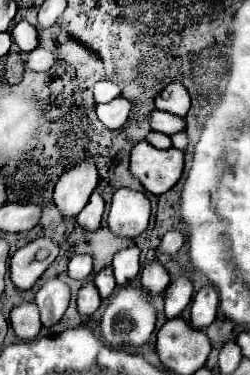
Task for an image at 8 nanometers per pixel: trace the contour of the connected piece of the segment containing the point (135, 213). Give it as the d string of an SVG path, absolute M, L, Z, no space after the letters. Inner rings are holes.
M118 189L112 197L108 227L114 235L134 239L142 235L150 221L150 201L142 191Z

